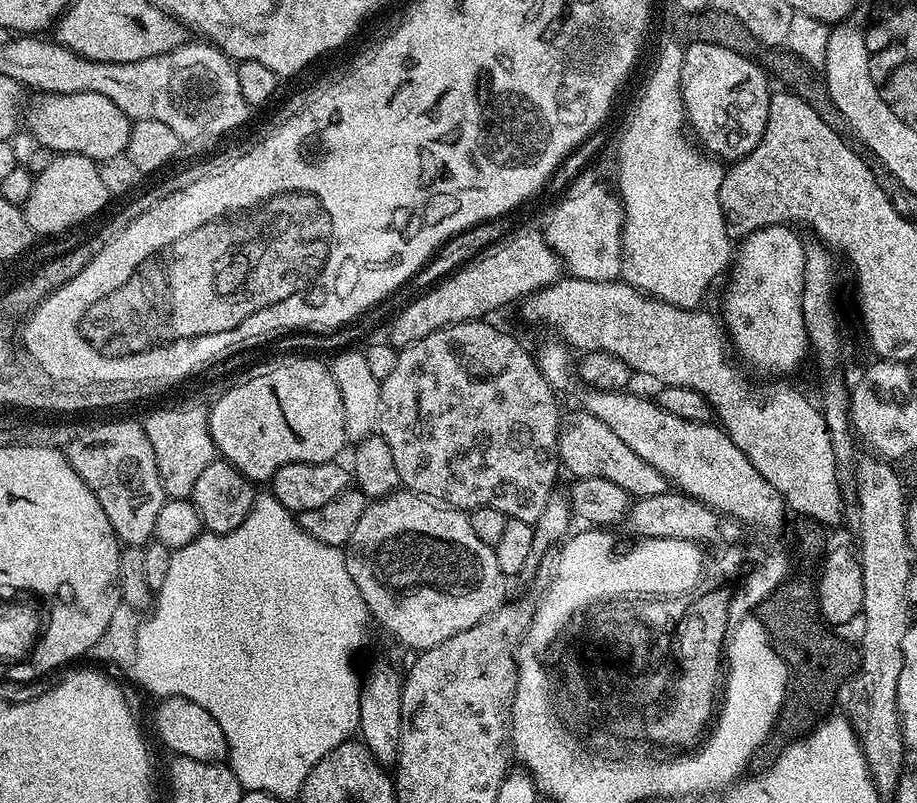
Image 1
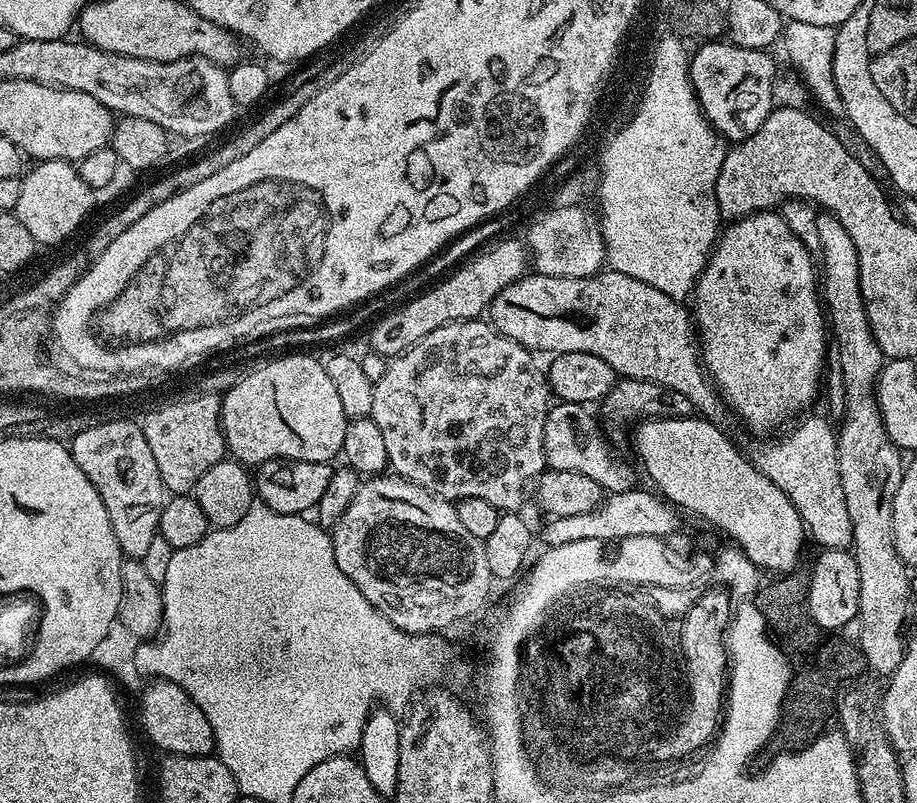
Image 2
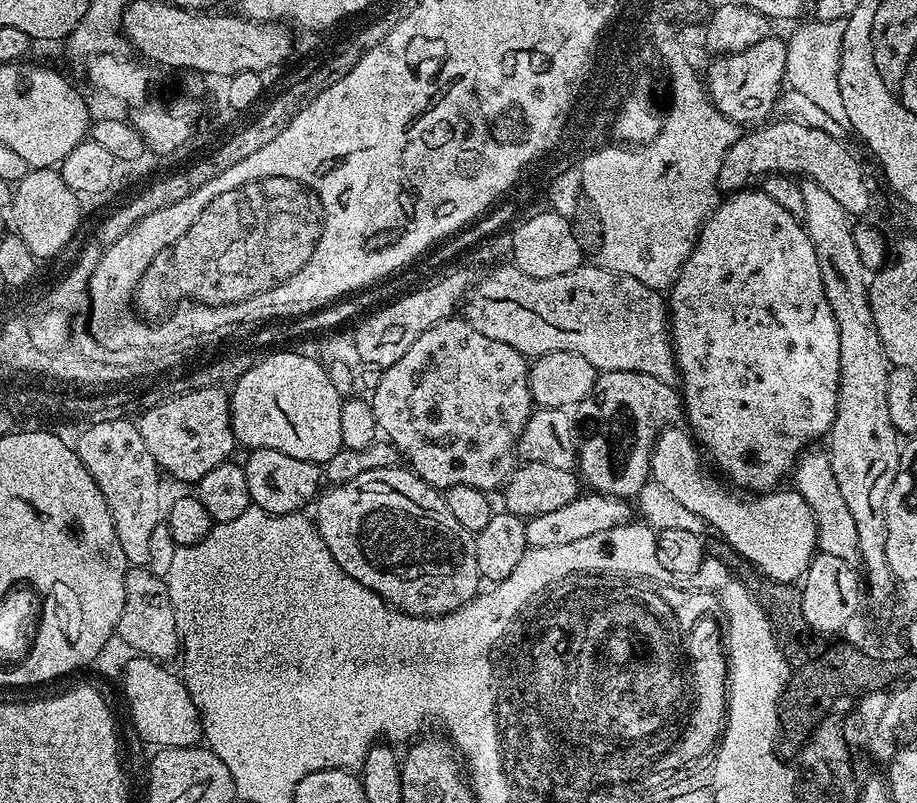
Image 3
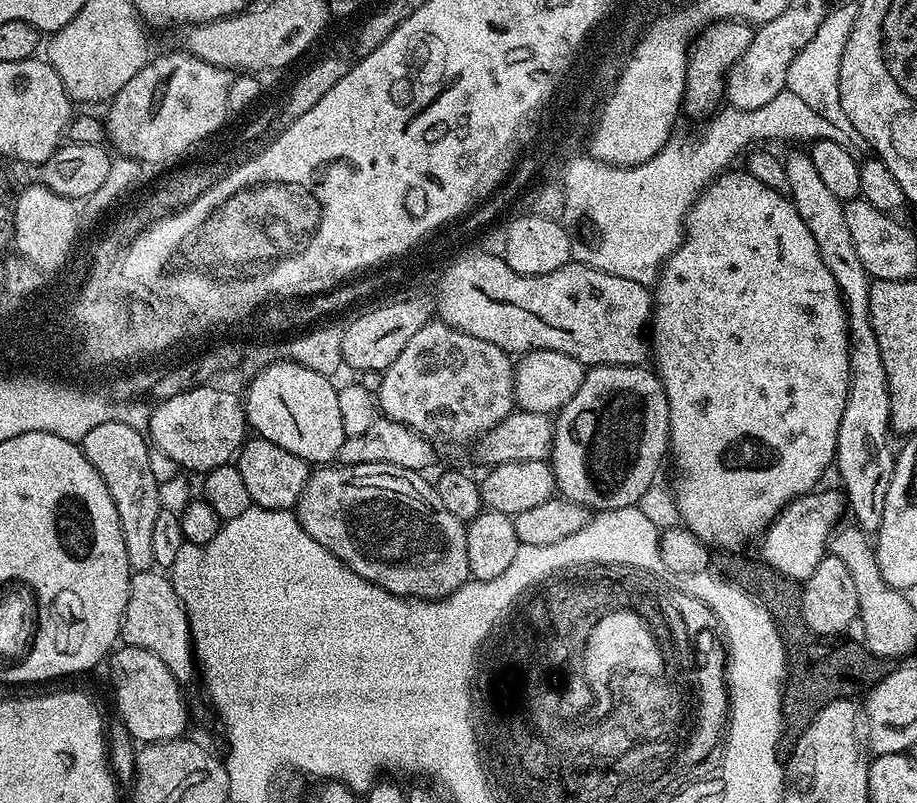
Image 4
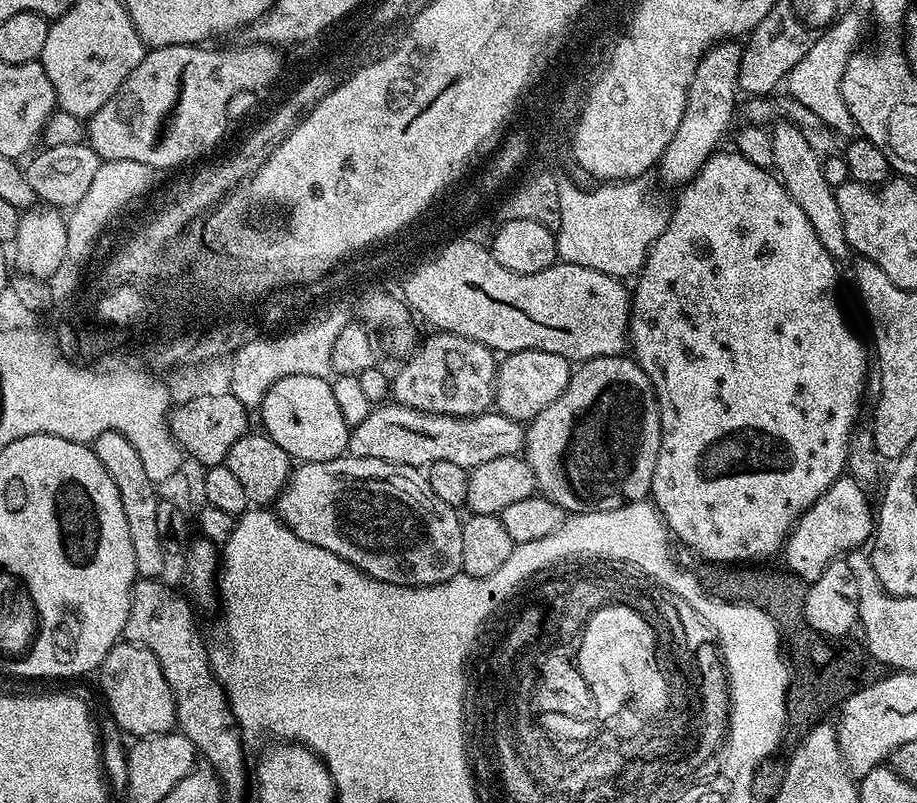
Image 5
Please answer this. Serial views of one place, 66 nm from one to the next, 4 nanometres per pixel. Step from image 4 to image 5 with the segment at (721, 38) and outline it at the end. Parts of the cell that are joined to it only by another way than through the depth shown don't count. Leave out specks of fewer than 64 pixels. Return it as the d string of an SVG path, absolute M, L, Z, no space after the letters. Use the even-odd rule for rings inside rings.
M735 39L725 40L713 44L712 49L698 62L698 70L694 70L694 78L690 78L682 122L678 122L678 130L674 130L670 146L666 146L666 150L660 155L658 173L666 183L676 184L675 186L687 184L721 147L720 139L727 134L728 127L732 124L732 115L738 112L736 96L738 97L740 87L743 53L743 47Z

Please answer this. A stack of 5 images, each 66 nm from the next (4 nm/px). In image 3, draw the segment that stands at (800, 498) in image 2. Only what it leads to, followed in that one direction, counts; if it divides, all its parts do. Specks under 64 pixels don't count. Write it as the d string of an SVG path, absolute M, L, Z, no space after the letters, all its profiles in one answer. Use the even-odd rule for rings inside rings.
M808 450L797 459L794 469L796 476L795 491L810 502L810 508L816 515L816 546L819 551L834 554L834 558L842 558L842 562L853 566L860 564L858 550L858 530L854 526L854 517L842 498L842 490L838 490L838 482L834 482L834 470L828 461L827 451Z

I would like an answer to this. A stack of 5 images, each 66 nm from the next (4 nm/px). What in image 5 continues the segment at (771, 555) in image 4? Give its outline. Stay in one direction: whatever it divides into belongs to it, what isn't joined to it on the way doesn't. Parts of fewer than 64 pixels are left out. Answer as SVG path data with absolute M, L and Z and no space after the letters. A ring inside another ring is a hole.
M851 474L840 476L822 494L822 498L814 502L814 506L810 506L800 515L799 520L788 533L782 549L782 557L784 556L785 560L783 563L792 575L799 576L805 582L816 580L822 575L822 570L826 570L826 566L841 554L859 549L871 541L874 535L874 504L873 501L872 504L868 501L864 488L865 485L855 476Z

